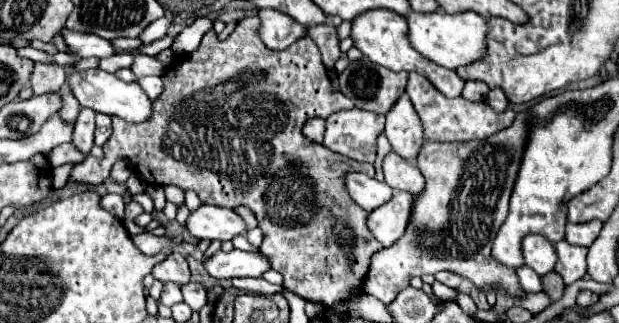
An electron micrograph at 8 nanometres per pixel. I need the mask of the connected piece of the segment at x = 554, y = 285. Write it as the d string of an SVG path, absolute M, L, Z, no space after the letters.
M554 271L548 273L548 275L544 275L542 281L544 281L544 287L546 287L546 293L548 293L554 301L558 301L558 299L562 297L562 293L564 293L564 281L562 281Z

